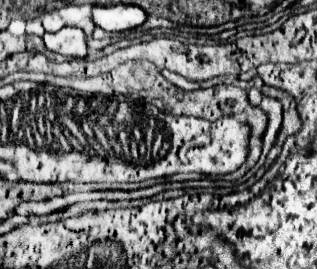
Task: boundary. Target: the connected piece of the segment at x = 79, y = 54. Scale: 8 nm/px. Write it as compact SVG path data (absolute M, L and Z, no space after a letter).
M64 26L56 34L44 34L44 44L50 52L58 52L68 58L86 58L88 56L86 34L80 28Z

